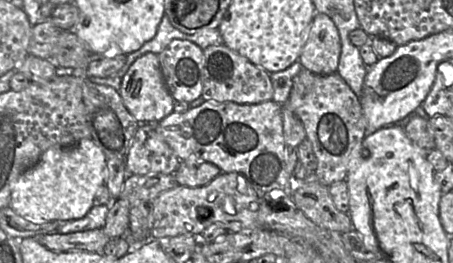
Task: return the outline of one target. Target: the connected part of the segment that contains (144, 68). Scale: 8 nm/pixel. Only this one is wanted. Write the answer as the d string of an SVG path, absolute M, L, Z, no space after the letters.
M152 52L137 58L124 75L119 95L124 106L139 123L157 123L173 111L174 99L163 80L158 55Z

